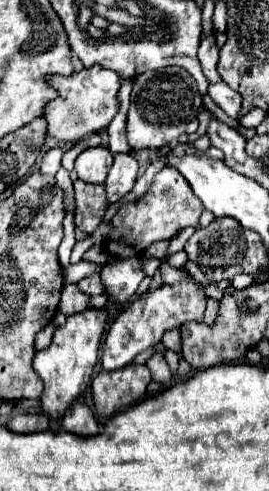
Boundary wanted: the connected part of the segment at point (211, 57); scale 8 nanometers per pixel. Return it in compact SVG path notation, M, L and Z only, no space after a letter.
M215 33L203 35L201 47L199 47L199 61L201 61L203 73L209 79L209 83L221 81L221 77L217 73L217 59L219 59L219 47L215 45Z

